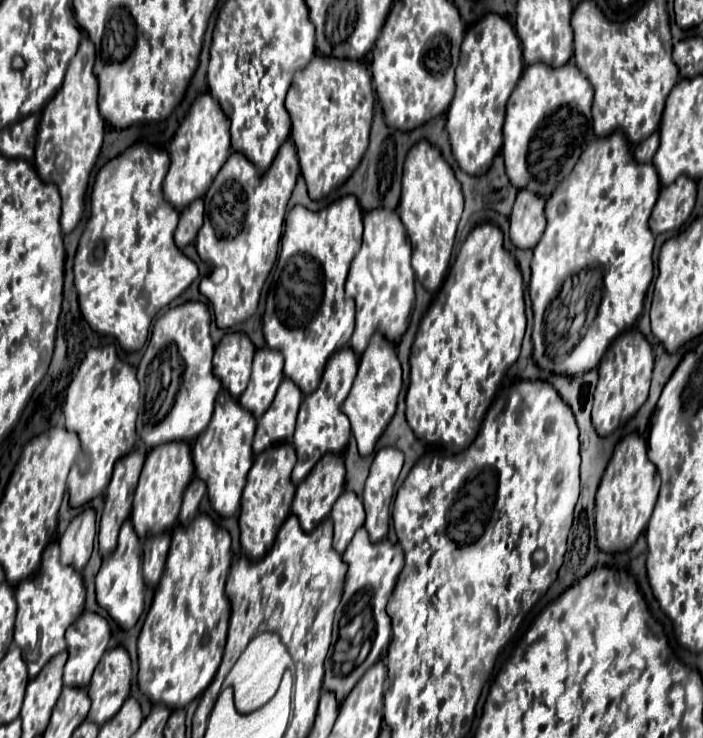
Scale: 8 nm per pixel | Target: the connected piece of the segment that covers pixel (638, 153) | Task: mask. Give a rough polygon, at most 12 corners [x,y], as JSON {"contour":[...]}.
{"contour":[[659,132],[637,144],[635,160],[651,162],[659,146]]}

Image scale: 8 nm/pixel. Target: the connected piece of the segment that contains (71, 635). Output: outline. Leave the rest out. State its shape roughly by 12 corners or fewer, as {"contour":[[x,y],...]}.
{"contour":[[91,610],[67,628],[63,682],[87,686],[107,650],[109,622]]}

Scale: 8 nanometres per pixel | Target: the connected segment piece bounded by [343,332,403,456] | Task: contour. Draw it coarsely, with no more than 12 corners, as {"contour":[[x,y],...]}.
{"contour":[[375,332],[343,404],[361,456],[393,418],[397,350]]}

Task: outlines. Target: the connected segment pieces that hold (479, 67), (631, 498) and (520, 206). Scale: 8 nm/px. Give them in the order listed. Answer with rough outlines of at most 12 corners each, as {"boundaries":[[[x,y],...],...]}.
{"boundaries":[[[499,14],[461,44],[447,110],[453,156],[483,174],[503,144],[521,78],[515,28]],[[621,438],[595,496],[601,550],[635,544],[661,478],[645,438]],[[519,190],[509,236],[533,248],[545,230],[543,196]]]}

